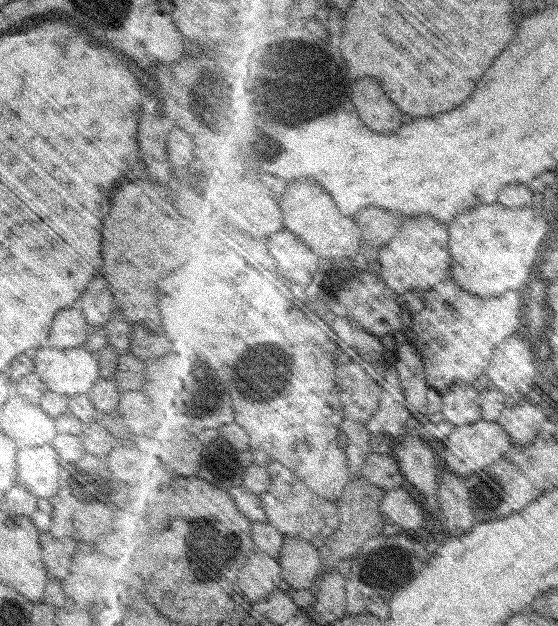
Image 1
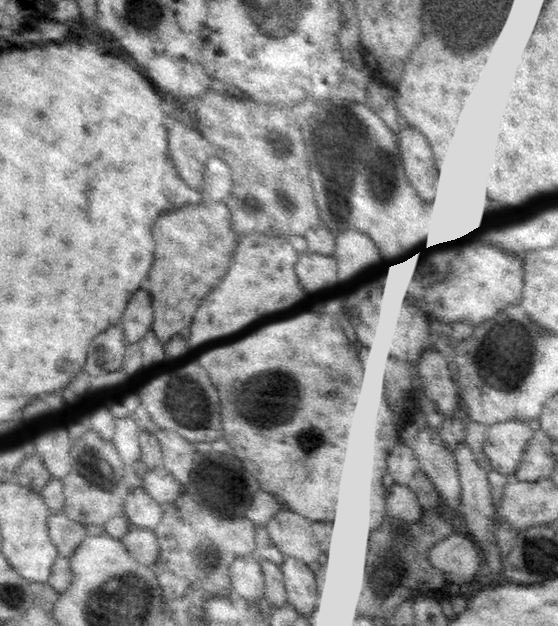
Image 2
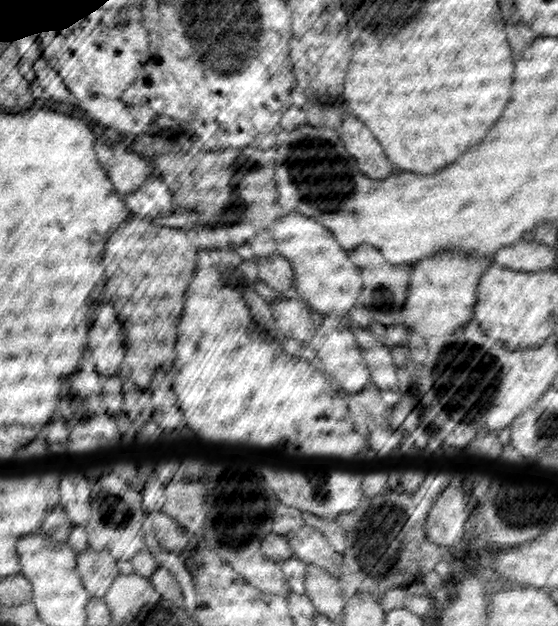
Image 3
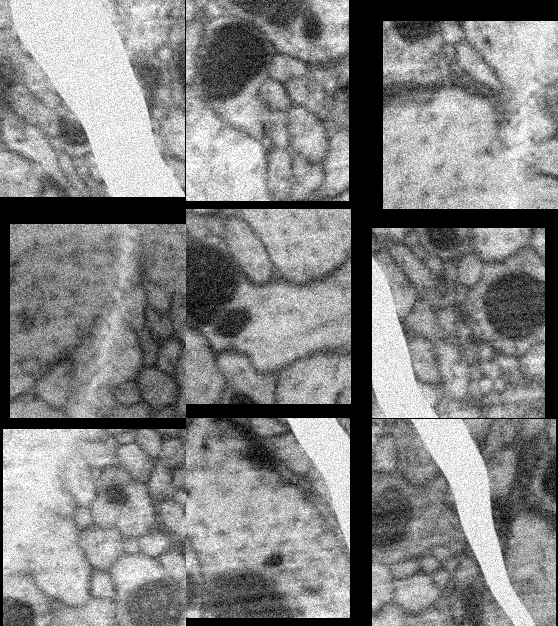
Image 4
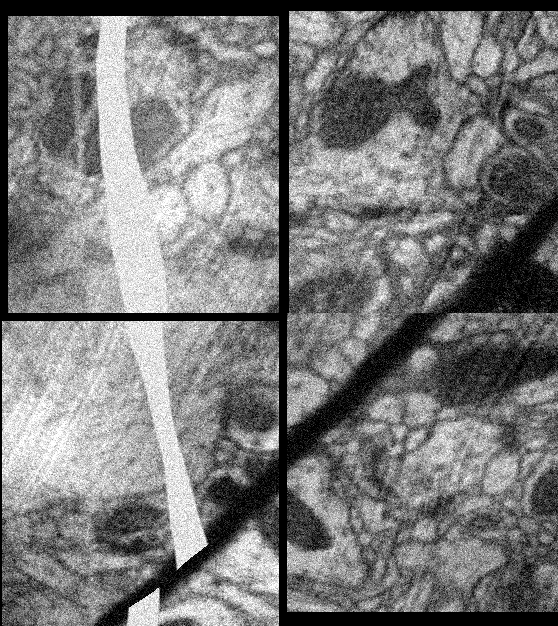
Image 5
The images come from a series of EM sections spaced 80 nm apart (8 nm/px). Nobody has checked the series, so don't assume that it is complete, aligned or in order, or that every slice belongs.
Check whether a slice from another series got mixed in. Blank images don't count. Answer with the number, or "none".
5

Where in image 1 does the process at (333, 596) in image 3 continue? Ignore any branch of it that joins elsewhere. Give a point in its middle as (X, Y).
(299, 562)

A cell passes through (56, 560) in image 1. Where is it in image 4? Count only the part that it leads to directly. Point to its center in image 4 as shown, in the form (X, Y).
(101, 546)

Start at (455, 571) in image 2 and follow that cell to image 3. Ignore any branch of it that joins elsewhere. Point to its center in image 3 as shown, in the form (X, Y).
(445, 522)

